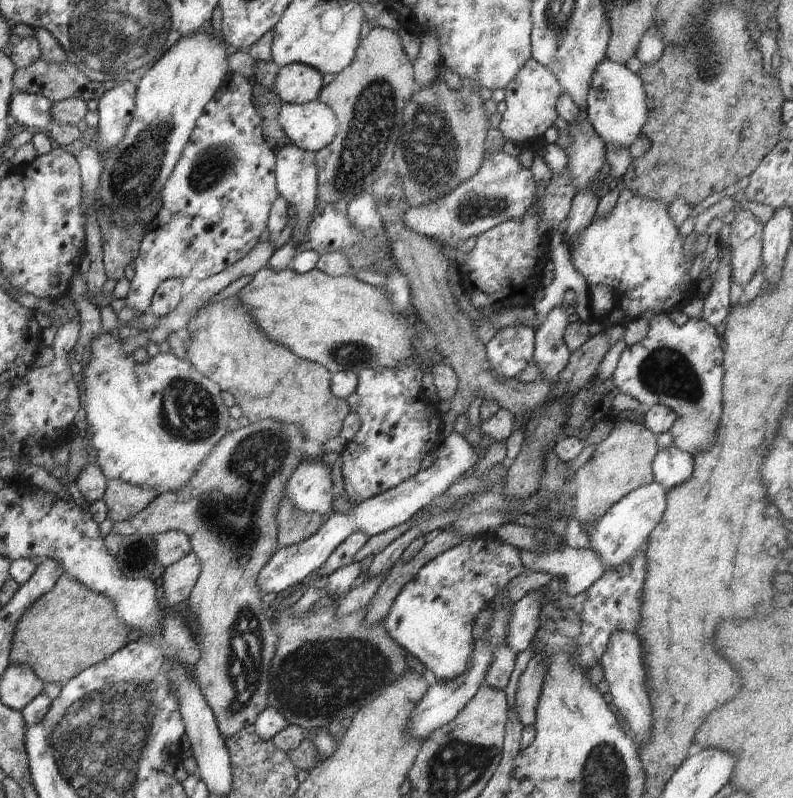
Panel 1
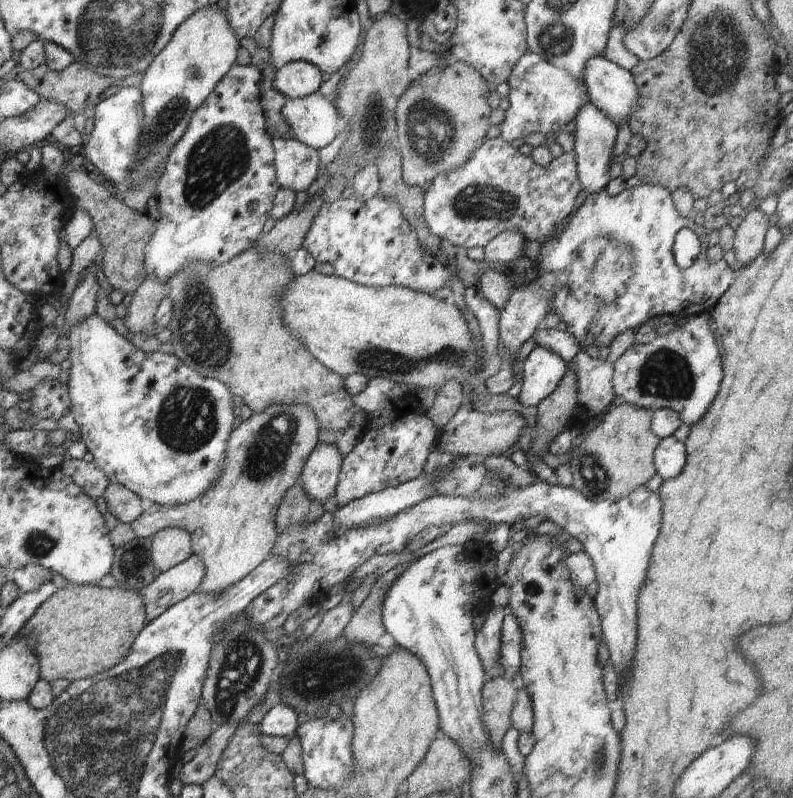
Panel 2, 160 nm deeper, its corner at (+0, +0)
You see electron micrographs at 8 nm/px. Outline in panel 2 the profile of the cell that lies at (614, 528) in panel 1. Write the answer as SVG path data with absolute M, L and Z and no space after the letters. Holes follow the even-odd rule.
M538 481L533 485L525 487L506 486L503 494L498 497L449 497L434 495L422 499L420 503L416 503L410 508L405 508L401 513L396 514L392 518L382 523L374 523L365 527L344 528L342 524L337 523L333 512L325 510L324 514L314 523L293 524L286 528L285 531L278 533L274 541L271 556L278 559L285 559L292 563L289 568L291 571L267 588L262 594L259 594L251 603L248 603L242 614L246 616L248 622L252 625L261 626L266 630L274 630L280 628L286 622L289 614L294 610L298 610L300 606L304 606L306 602L313 602L320 605L322 601L329 595L332 587L346 583L350 580L353 572L368 559L378 555L384 555L390 552L402 553L414 536L420 534L429 526L437 526L441 528L446 524L461 523L470 521L473 518L480 518L481 521L487 519L490 524L506 524L513 525L516 521L527 519L530 516L544 516L547 521L558 524L560 528L568 533L571 538L575 538L582 544L583 550L592 559L597 574L597 593L593 596L595 605L600 615L602 625L602 643L608 645L610 650L610 660L615 669L615 674L611 674L609 679L616 680L620 672L624 672L624 668L630 664L632 656L634 656L634 646L636 646L637 627L637 602L640 589L643 587L647 579L649 569L649 560L653 551L655 540L657 539L661 522L662 522L662 501L659 491L650 492L643 487L632 491L628 496L616 500L606 499L605 501L593 501L587 499L581 492L578 492L573 487L565 488L562 485L549 485L544 481Z

